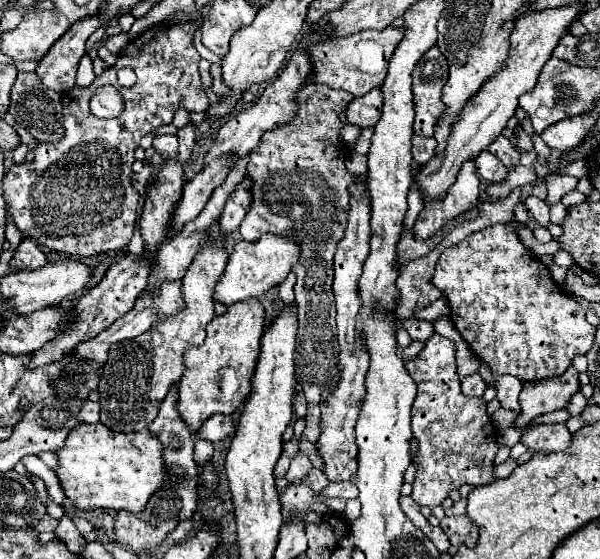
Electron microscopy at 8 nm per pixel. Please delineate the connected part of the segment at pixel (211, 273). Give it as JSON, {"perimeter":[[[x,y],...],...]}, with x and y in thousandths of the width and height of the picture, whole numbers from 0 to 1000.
{"perimeter":[[[365,401],[352,404],[355,436],[338,444],[312,490],[305,494],[305,533],[308,551],[285,569],[255,580],[252,590],[228,605],[195,612],[182,626],[182,644],[165,683],[168,701],[168,758],[192,773],[242,769],[262,744],[265,723],[272,719],[282,694],[305,673],[305,630],[312,619],[332,619],[342,608],[342,583],[358,569],[355,522],[358,508],[372,494],[382,454],[368,444]]]}

